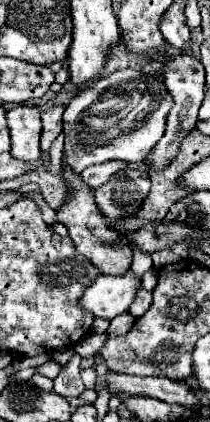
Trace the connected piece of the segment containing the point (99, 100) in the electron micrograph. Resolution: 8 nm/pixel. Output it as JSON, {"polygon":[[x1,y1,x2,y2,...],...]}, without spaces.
{"polygon":[[125,68,95,80,81,94,77,94,63,112,63,128,83,128,83,132,77,136,73,130,67,132,61,168,67,166,75,174,81,174,89,166,111,160,129,164,141,162,163,136,165,116,171,106,173,98,169,96,163,80,157,76]]}

